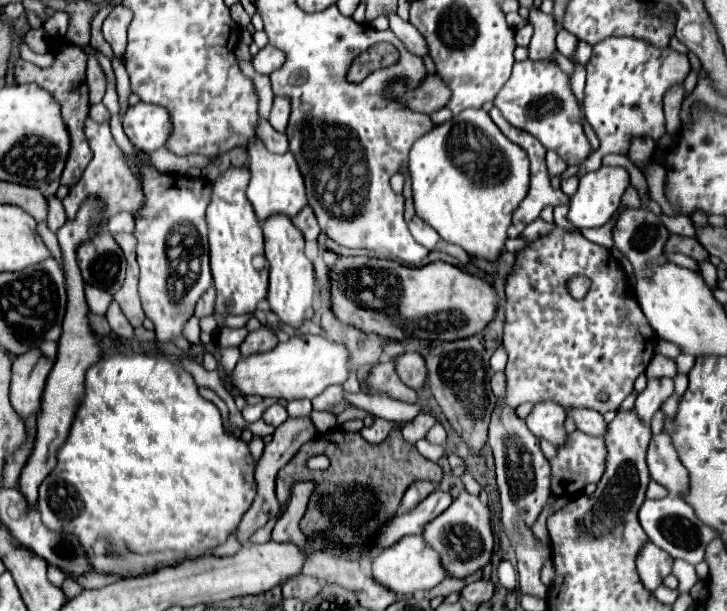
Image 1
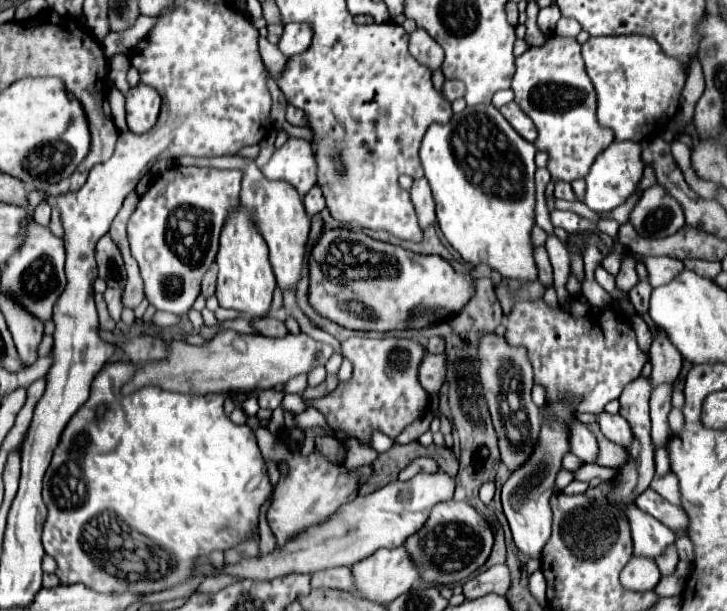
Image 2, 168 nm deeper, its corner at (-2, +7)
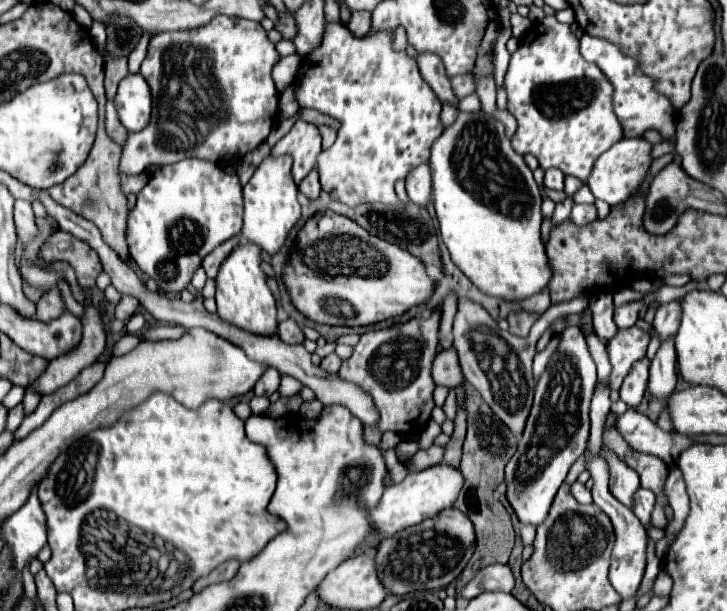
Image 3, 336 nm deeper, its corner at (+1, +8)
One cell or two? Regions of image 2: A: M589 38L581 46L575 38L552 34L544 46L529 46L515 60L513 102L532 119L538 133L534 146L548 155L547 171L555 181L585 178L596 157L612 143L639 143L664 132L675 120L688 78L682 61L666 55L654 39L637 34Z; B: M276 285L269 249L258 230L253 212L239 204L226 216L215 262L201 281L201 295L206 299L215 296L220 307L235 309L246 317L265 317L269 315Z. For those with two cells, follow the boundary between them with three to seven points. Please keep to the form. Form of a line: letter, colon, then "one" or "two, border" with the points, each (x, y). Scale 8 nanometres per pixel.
A: two, border (581, 46), (581, 58), (595, 92), (596, 120), (611, 131), (613, 142)
B: two, border (216, 262), (216, 279), (215, 295)

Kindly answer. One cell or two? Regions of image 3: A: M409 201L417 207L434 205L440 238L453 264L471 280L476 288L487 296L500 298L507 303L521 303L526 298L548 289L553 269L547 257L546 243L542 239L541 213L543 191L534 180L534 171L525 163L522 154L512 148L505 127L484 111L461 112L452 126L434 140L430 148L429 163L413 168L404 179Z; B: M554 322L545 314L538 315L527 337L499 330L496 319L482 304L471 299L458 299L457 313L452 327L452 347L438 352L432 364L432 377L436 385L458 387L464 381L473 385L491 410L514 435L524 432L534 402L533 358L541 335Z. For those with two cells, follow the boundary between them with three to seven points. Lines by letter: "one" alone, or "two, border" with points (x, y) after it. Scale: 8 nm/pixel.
A: two, border (429, 163), (431, 170), (431, 202)
B: two, border (452, 347), (456, 352), (464, 380)

